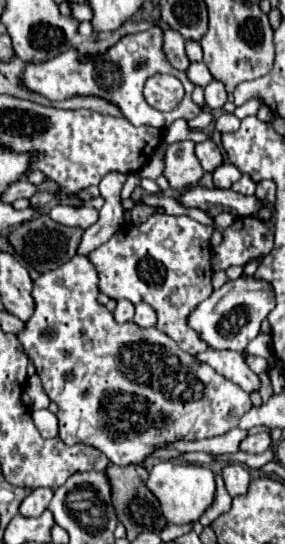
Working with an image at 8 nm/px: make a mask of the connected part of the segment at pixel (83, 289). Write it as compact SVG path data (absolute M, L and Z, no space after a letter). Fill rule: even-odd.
M74 255L56 271L42 273L34 281L36 309L26 331L18 339L34 361L42 379L46 395L58 405L60 439L66 445L92 445L100 449L110 463L130 465L142 463L154 449L176 439L206 439L224 435L240 423L240 417L252 407L250 395L236 383L218 375L210 365L196 361L194 355L184 353L176 341L156 327L142 329L136 323L120 325L106 307L98 305L98 275L88 257Z

